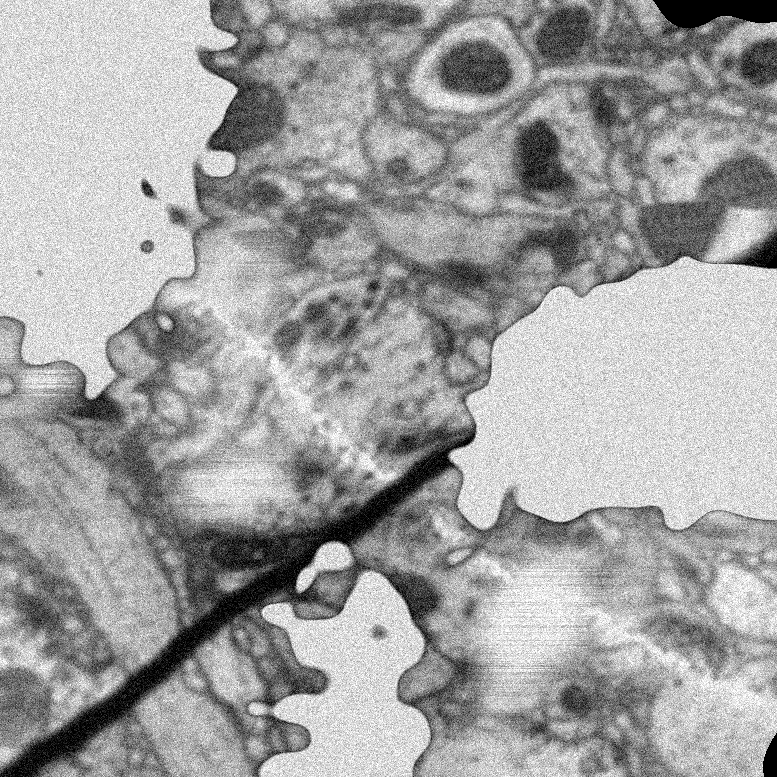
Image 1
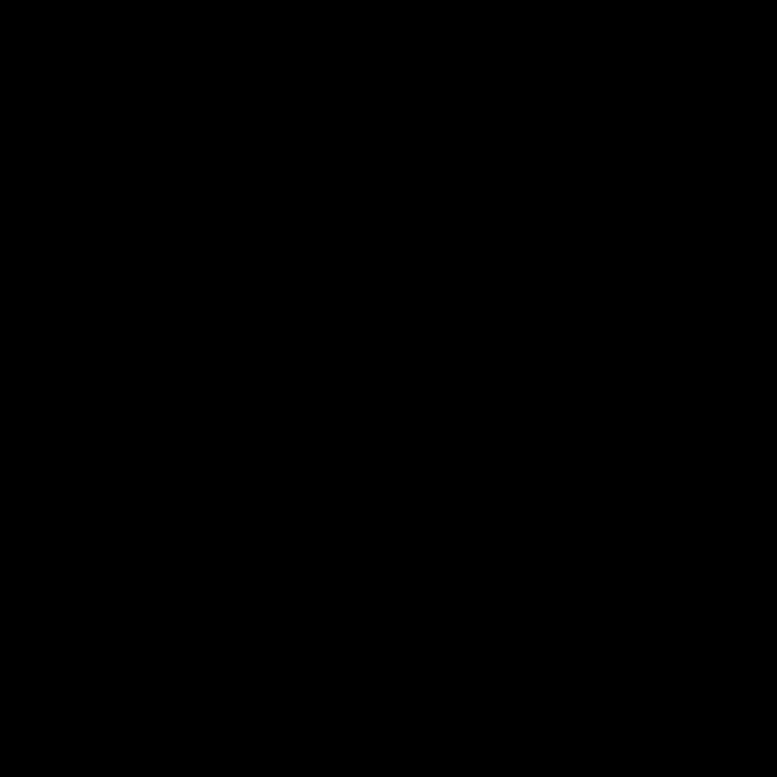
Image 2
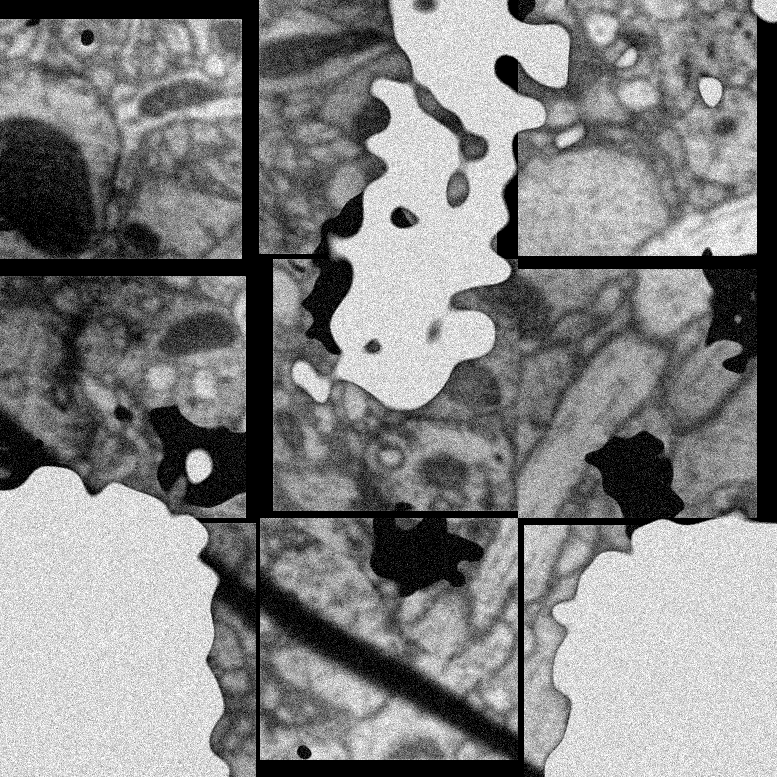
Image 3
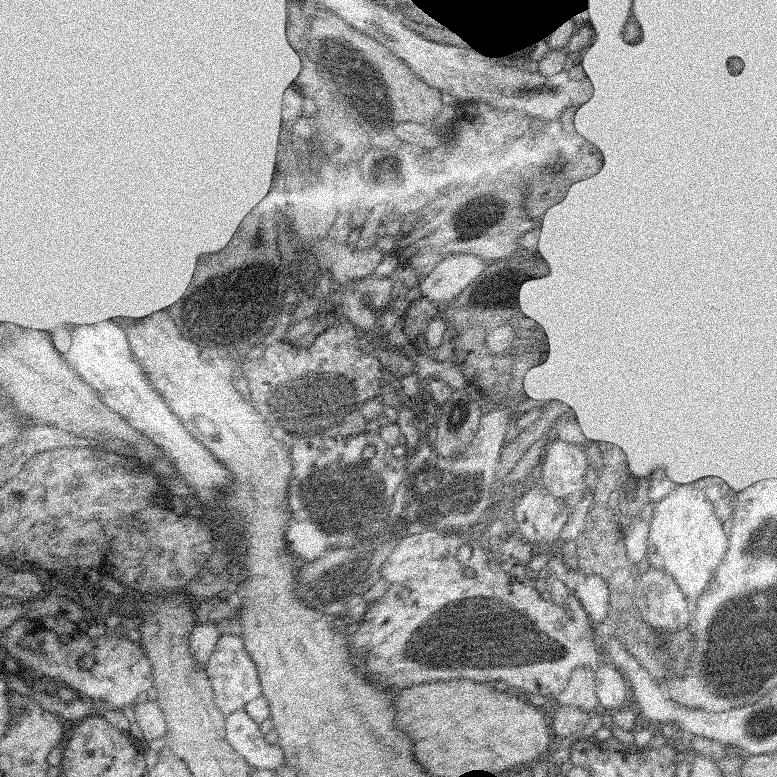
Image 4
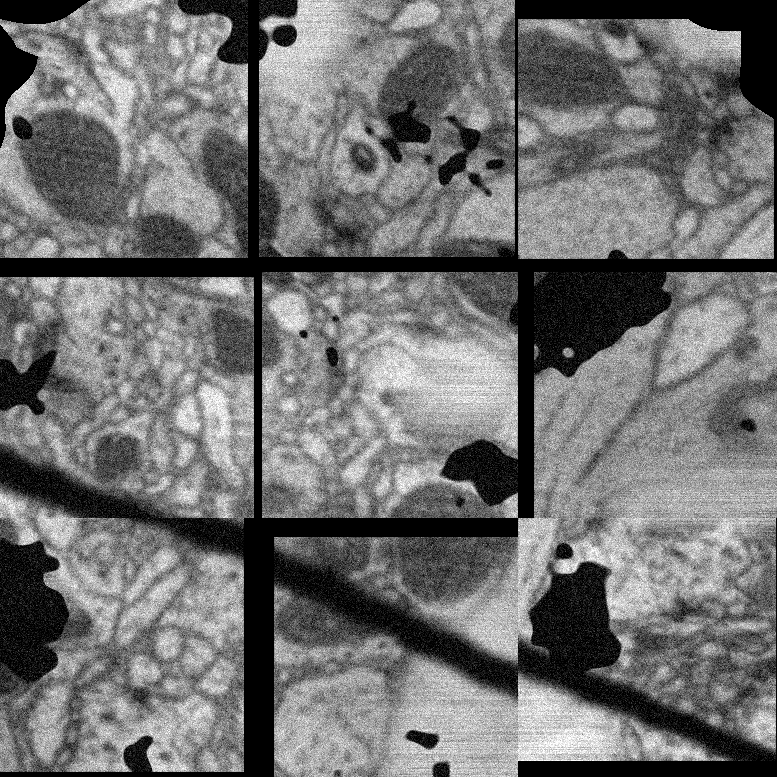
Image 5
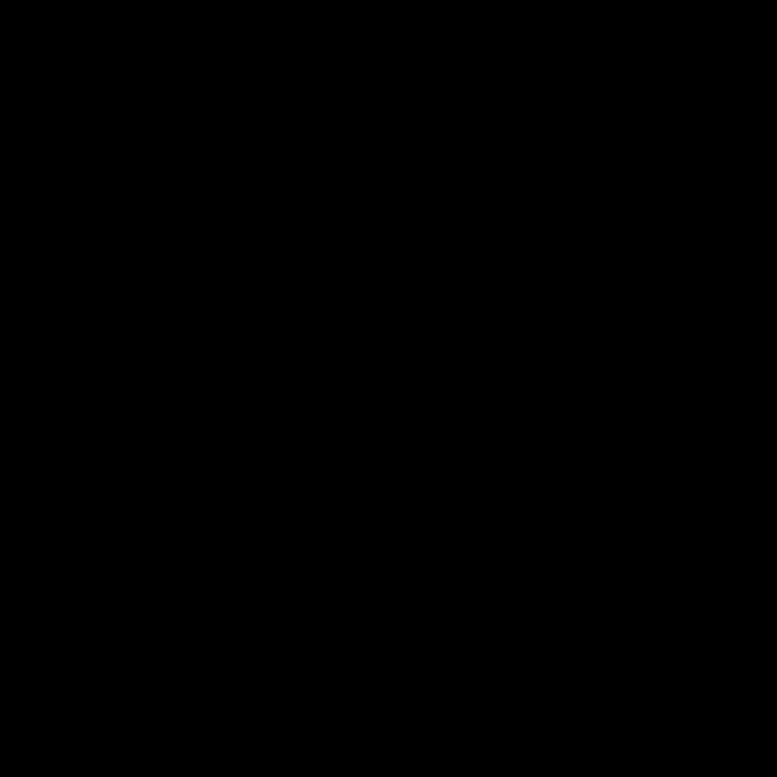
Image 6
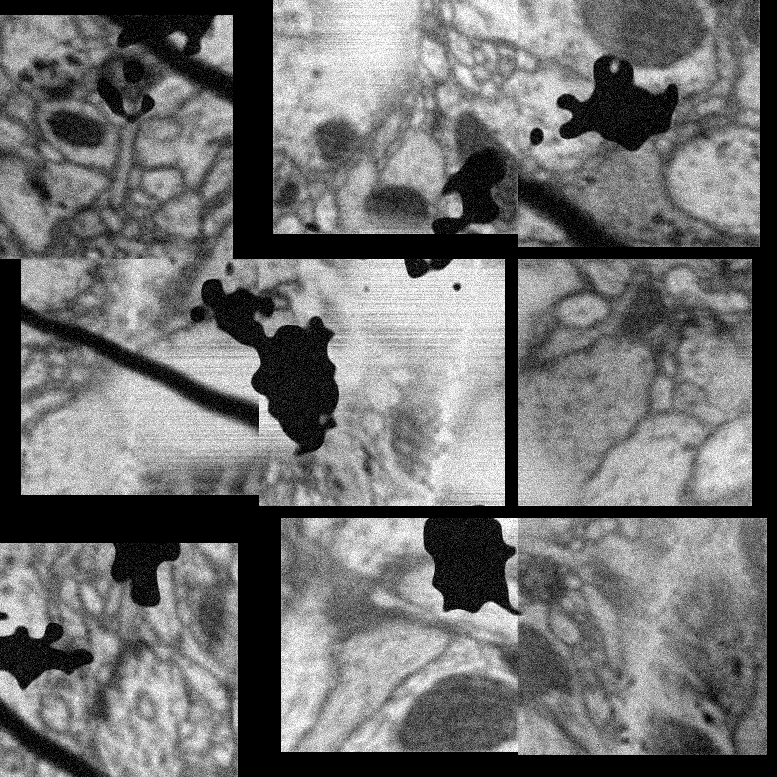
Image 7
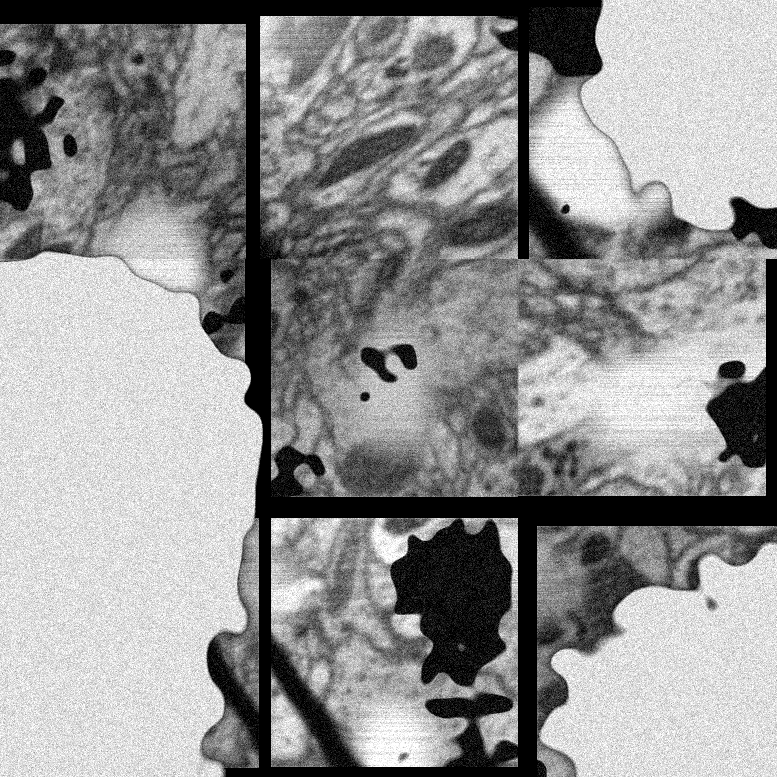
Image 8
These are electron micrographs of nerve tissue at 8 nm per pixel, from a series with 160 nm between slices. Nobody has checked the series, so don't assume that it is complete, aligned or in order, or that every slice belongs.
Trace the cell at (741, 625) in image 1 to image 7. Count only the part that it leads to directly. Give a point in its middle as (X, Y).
(40, 52)

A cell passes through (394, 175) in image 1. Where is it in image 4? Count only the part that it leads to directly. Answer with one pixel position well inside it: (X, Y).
(369, 80)

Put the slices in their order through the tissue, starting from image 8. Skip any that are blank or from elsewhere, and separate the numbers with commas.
8, 7, 5, 4, 3, 1

